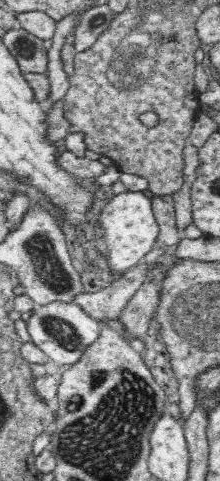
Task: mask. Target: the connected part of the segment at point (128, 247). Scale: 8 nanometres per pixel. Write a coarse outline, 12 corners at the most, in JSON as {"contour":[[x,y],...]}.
{"contour":[[126,190],[97,214],[111,273],[159,245],[152,198]]}

